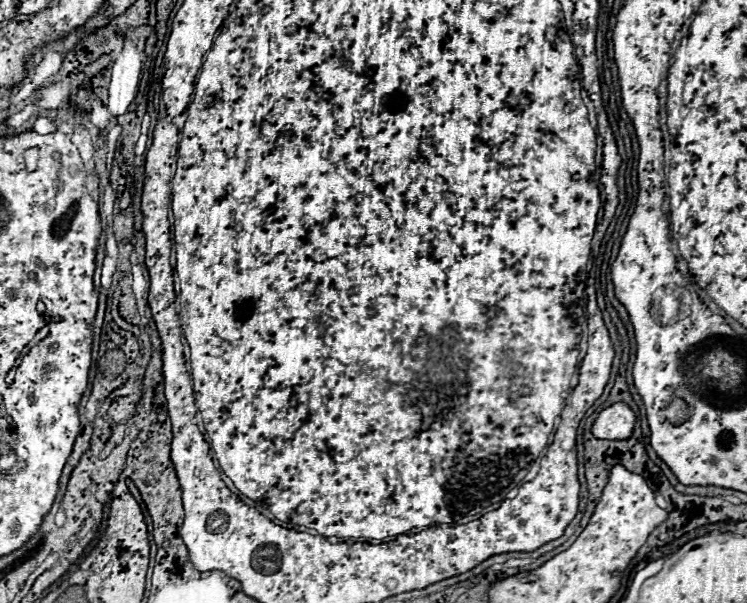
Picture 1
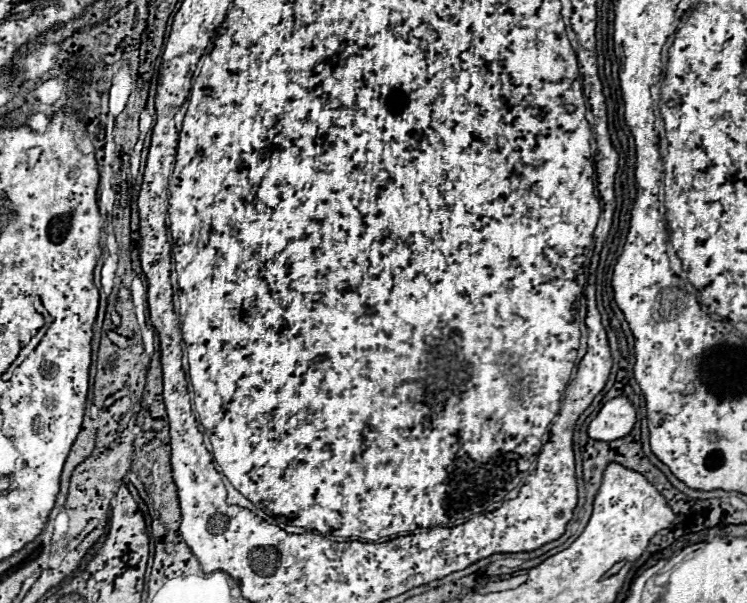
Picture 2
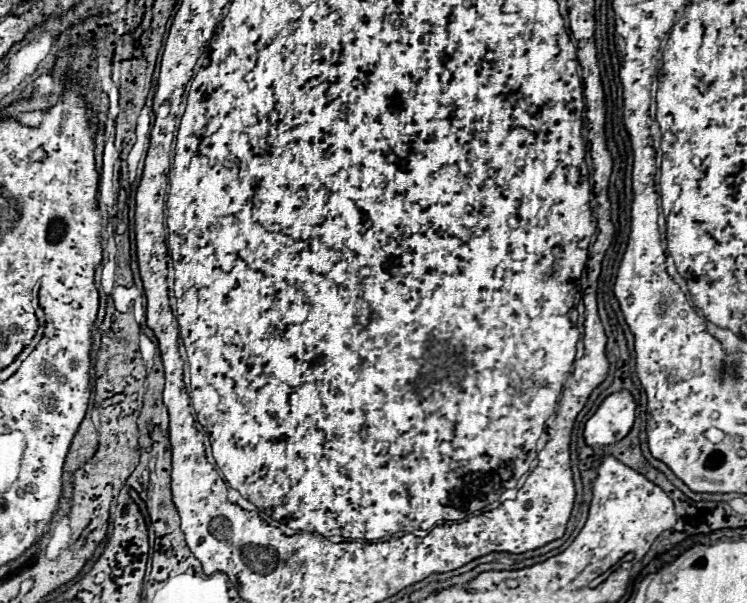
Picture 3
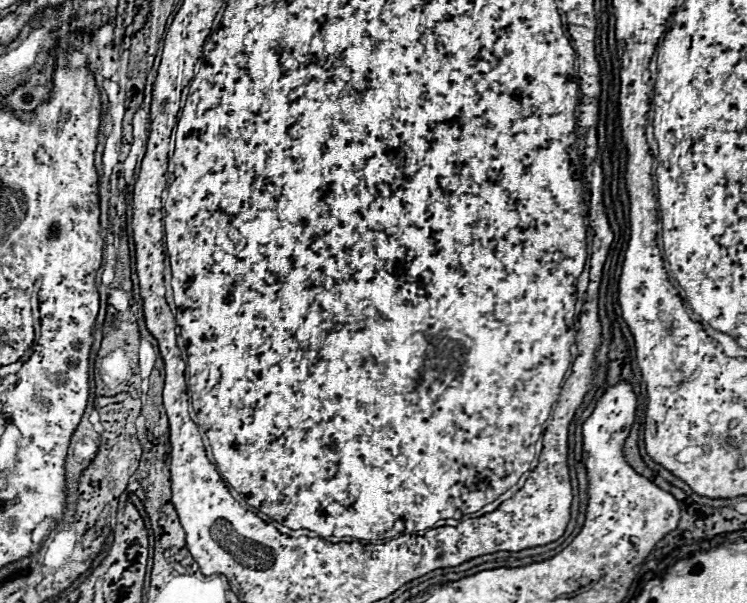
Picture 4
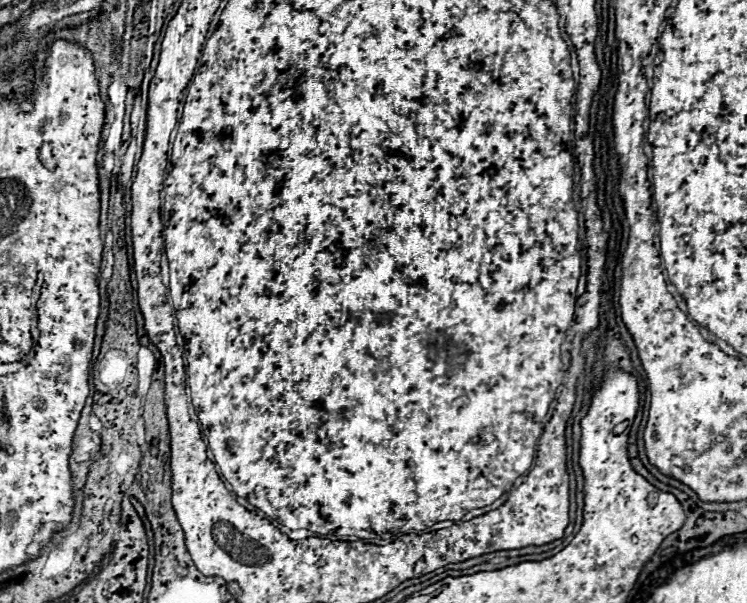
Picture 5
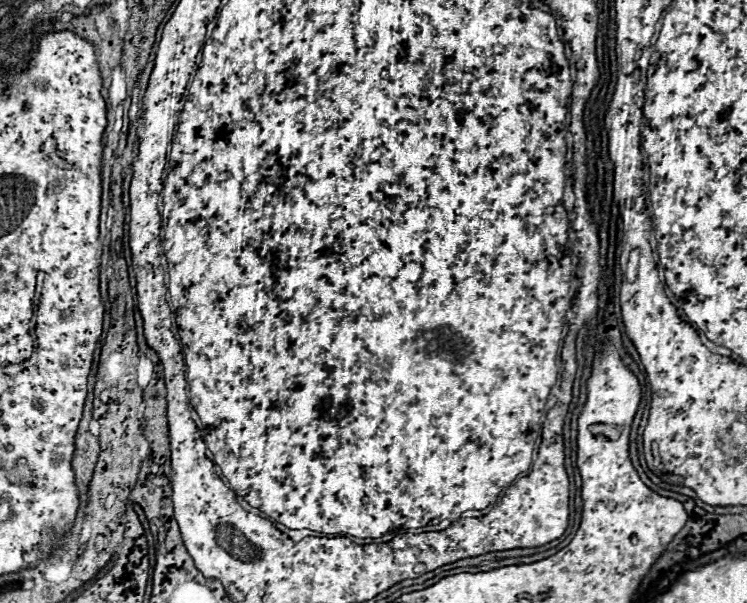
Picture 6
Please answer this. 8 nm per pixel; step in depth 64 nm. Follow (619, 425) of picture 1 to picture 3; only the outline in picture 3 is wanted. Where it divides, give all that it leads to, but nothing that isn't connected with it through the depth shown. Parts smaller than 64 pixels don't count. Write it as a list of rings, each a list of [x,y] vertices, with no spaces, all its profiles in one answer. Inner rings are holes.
[[[622,390],[608,396],[596,414],[584,426],[584,438],[588,446],[606,446],[622,440],[634,424],[634,398]]]

